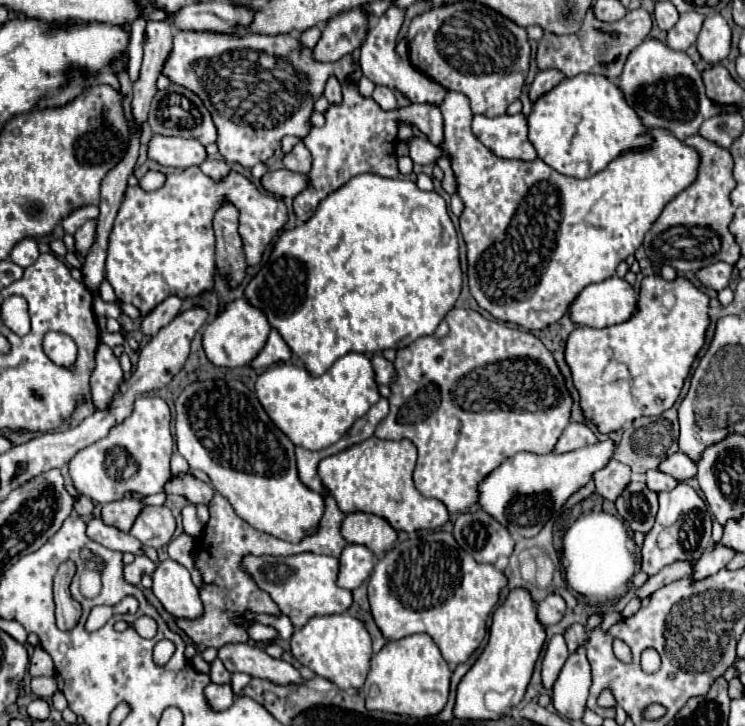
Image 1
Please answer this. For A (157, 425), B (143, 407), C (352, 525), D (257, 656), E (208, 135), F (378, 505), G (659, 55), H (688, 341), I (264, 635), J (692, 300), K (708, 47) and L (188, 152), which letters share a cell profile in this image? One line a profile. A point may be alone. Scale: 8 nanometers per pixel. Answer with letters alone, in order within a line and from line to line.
A B
C
D
E
F
G
H J
I
K
L

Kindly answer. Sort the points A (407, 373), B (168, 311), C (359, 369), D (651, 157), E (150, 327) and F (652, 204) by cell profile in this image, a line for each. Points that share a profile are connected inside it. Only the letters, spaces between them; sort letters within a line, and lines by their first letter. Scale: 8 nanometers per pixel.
A
B E
C
D F

